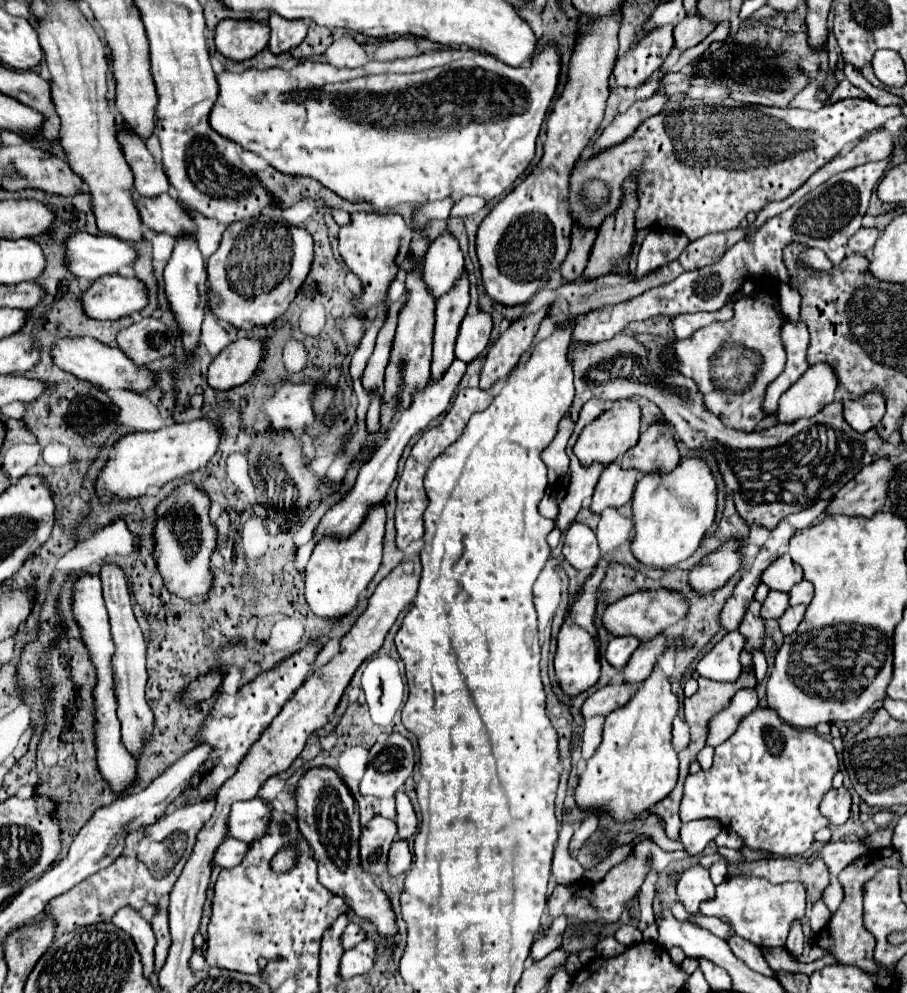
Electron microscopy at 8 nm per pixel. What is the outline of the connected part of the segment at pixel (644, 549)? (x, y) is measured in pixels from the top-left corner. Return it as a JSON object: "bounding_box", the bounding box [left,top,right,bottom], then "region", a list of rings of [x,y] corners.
{"bounding_box":[631,458,717,568],"region":[[[685,458],[669,474],[643,474],[635,486],[631,506],[635,520],[631,550],[635,558],[651,568],[669,568],[687,560],[713,524],[717,512],[717,482],[703,458]]]}

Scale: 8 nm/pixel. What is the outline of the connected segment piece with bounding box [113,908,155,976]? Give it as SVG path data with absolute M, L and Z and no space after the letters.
M123 908L121 912L117 912L117 916L113 916L113 924L117 924L117 928L121 928L133 938L137 952L141 954L143 974L151 976L153 974L153 948L155 948L155 936L153 936L151 924L143 920L139 912L133 912L133 908Z

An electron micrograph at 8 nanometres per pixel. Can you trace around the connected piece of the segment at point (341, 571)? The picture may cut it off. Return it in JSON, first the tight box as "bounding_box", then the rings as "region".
{"bounding_box":[305,504,385,618],"region":[[[377,504],[369,508],[357,532],[353,532],[353,536],[339,538],[327,534],[325,540],[321,538],[305,568],[305,598],[317,616],[341,618],[355,608],[359,594],[373,580],[381,564],[383,534],[385,534],[385,506]]]}

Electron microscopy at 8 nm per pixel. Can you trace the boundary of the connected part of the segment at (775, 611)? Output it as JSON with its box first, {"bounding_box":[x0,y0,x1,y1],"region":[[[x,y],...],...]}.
{"bounding_box":[761,590,789,618],"region":[[[771,590],[763,602],[761,608],[761,616],[767,618],[781,618],[783,612],[789,608],[789,594],[787,592],[779,592],[779,590]]]}

